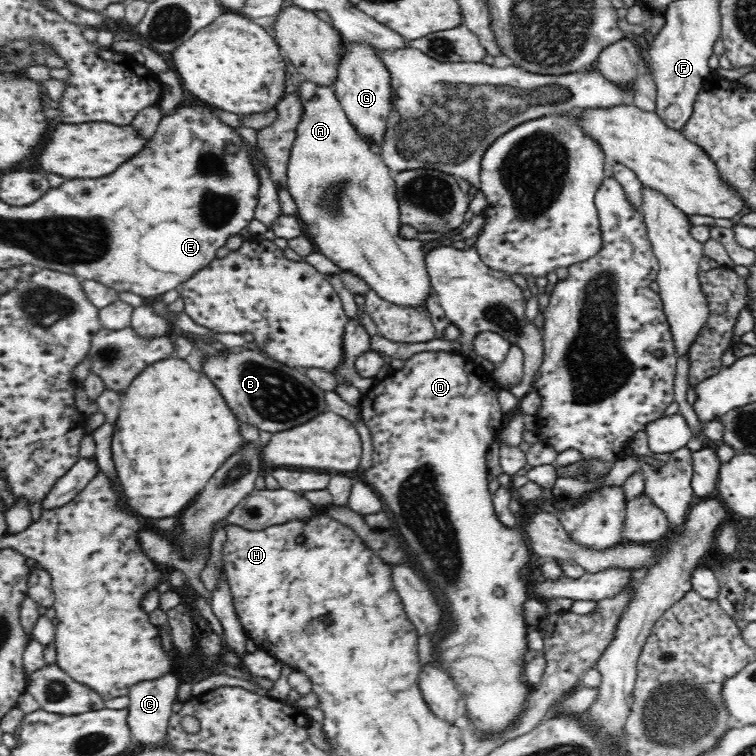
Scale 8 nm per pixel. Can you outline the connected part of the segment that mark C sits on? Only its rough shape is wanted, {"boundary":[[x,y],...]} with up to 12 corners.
{"boundary":[[170,672],[129,690],[128,727],[142,748],[170,748]]}

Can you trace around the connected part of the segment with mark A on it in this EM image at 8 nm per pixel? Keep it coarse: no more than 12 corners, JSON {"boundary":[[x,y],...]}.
{"boundary":[[304,80],[286,189],[305,235],[394,305],[426,307],[393,173],[333,87]]}

